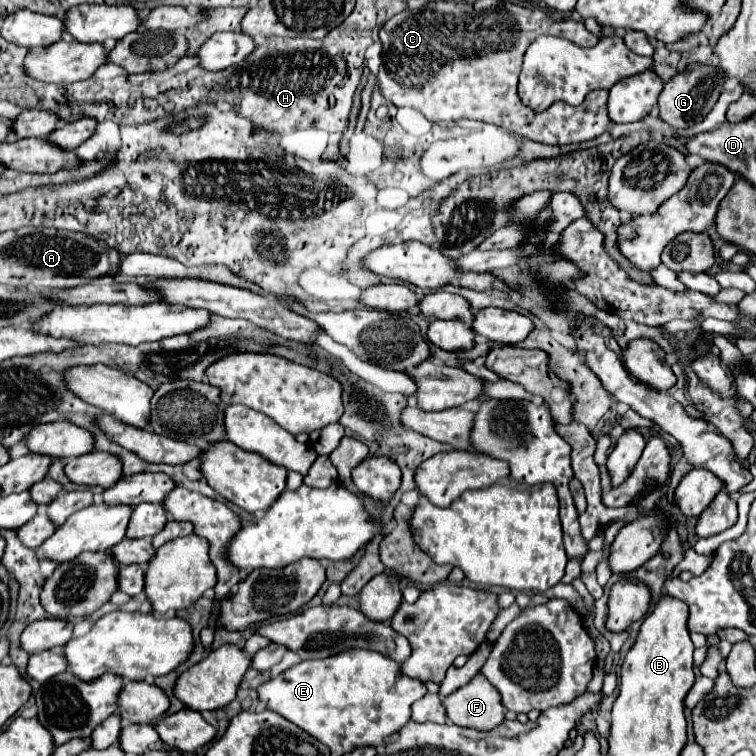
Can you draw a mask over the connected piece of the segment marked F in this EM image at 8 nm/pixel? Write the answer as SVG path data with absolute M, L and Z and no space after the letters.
M477 674L469 684L445 696L443 706L449 722L463 728L489 732L505 720L501 696L489 680L483 680L483 674Z

